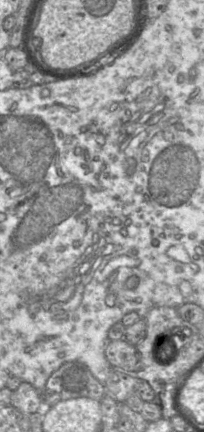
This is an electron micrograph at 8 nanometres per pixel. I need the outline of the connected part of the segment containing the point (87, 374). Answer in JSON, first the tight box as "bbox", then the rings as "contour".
{"bbox":[43,362,106,408],"contour":[[[68,362],[53,372],[48,379],[43,393],[44,408],[81,397],[101,402],[106,394],[105,384],[96,379],[85,365]]]}

